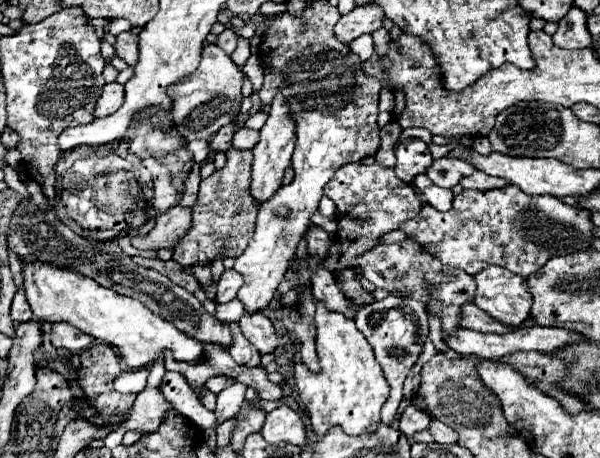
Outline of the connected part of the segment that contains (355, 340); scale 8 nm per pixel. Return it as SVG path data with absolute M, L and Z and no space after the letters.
M316 300L316 352L320 370L312 372L300 358L298 342L294 342L294 378L298 398L308 410L312 428L318 436L328 432L332 426L342 426L346 434L372 432L380 420L380 408L388 398L388 382L382 376L380 364L374 360L372 348L368 346L356 324L340 312L332 312L324 302Z

